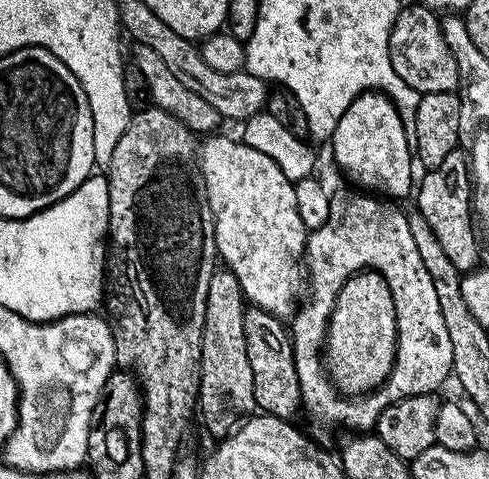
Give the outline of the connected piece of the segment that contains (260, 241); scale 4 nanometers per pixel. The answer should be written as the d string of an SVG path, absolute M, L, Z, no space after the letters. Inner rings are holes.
M207 136L203 145L201 142L202 158L196 161L200 185L204 190L204 205L214 226L214 248L217 256L221 264L236 275L247 302L277 317L289 318L296 309L296 305L293 305L294 288L298 285L299 258L303 256L308 236L308 230L296 211L294 182L287 179L284 171L280 171L278 163L273 161L271 155L264 155L259 151L257 144L245 145L242 141L218 136Z

